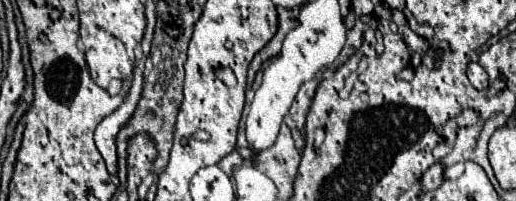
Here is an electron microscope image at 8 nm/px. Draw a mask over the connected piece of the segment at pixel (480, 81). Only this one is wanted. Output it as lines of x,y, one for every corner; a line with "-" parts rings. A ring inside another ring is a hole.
476,62
468,64
468,80
472,82
472,86
476,90
486,90
488,88
488,74
484,72
484,68

